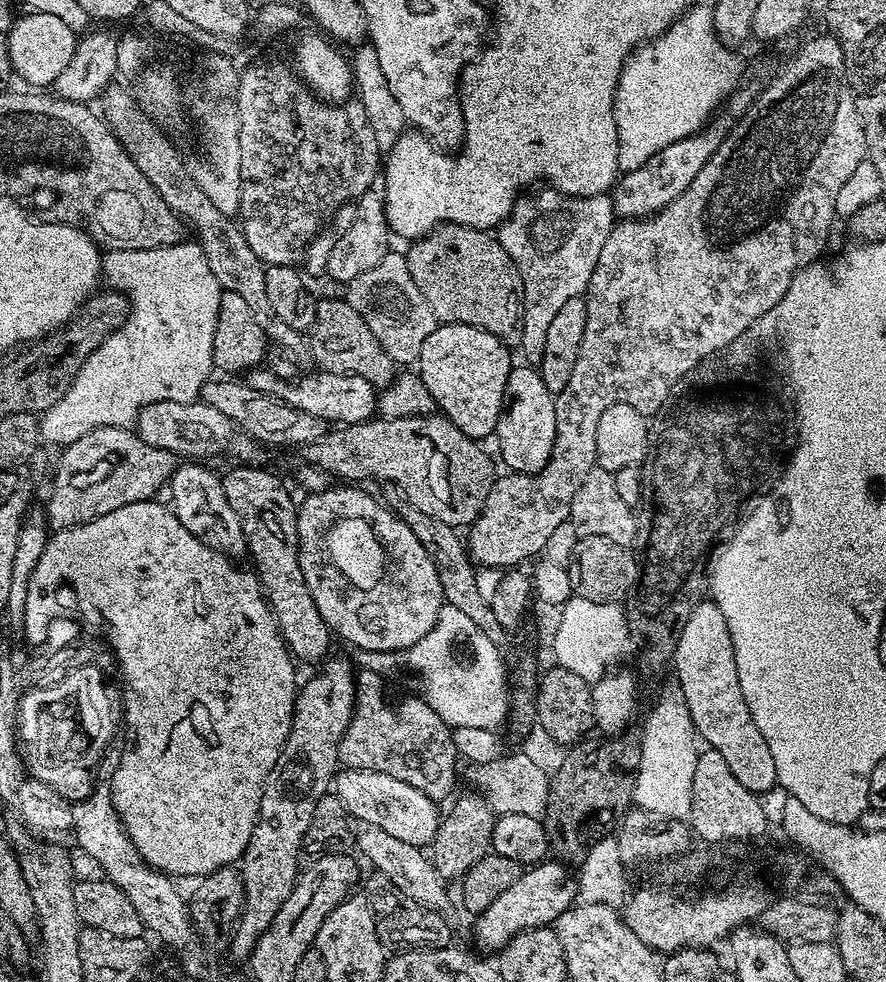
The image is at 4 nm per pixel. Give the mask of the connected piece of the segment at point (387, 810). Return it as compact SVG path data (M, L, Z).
M341 767L334 777L334 794L353 821L379 826L381 830L386 830L386 834L418 849L431 845L442 823L441 813L436 813L438 806L435 801L420 790L414 790L414 786L398 782L398 778L390 778L390 774L374 768L358 770Z

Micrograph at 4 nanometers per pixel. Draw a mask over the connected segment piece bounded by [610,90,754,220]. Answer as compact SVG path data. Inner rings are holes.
M737 91L727 101L728 112L721 111L711 121L710 126L695 132L693 136L688 136L685 140L679 140L658 150L654 158L650 158L647 164L638 166L638 170L623 173L610 192L615 215L626 220L638 220L652 216L655 212L661 212L666 206L670 206L670 202L674 202L674 198L678 198L678 194L682 194L682 190L686 190L686 186L694 182L698 170L706 166L706 162L718 150L718 146L724 141L732 125L743 116L753 99L753 93Z

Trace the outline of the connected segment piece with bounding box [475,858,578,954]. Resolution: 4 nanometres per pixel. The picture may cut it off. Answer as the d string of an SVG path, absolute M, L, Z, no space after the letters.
M552 858L545 859L539 864L533 864L527 870L521 871L518 882L514 882L514 886L510 886L510 890L505 890L486 911L475 917L477 946L484 952L496 954L507 948L517 936L531 929L555 925L557 918L566 909L573 907L578 900L578 897L576 897L576 884L567 871L571 872L563 863Z

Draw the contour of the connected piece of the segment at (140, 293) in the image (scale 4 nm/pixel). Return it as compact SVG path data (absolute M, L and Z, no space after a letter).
M181 242L154 250L105 251L102 256L102 280L111 291L122 293L128 300L128 320L118 331L111 332L102 346L94 350L94 354L90 354L68 392L58 403L50 406L48 412L43 413L41 441L56 450L67 448L76 439L98 427L131 429L140 416L140 409L147 404L163 400L193 403L213 375L218 329L222 323L222 287L214 270L210 270L199 243Z

